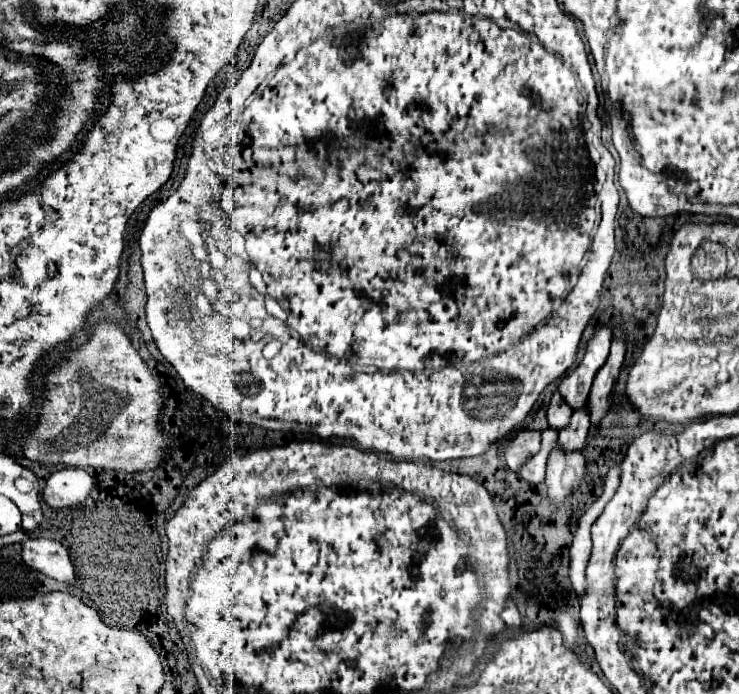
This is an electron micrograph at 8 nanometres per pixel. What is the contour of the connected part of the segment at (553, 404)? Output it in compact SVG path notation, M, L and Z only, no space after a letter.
M556 391L550 401L550 407L548 407L548 425L556 431L562 431L568 425L570 415L572 415L572 409L562 401L560 393Z

